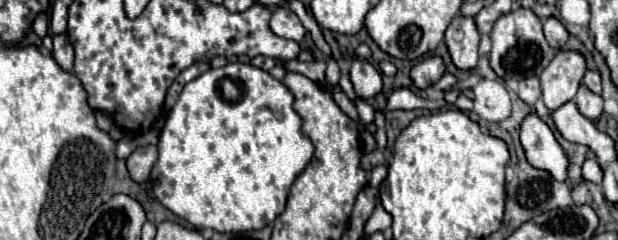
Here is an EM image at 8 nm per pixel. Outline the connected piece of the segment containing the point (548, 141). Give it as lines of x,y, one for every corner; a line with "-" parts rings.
530,112
520,124
520,142
524,146
526,158
534,168
544,168
552,172
556,180
566,180
568,156
562,146
556,142
552,130
546,122
538,118
536,112

